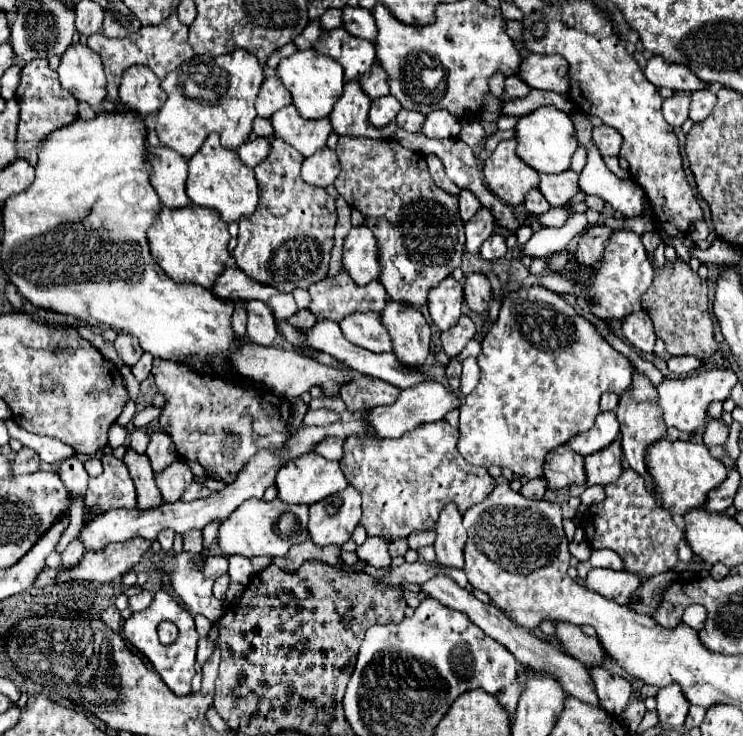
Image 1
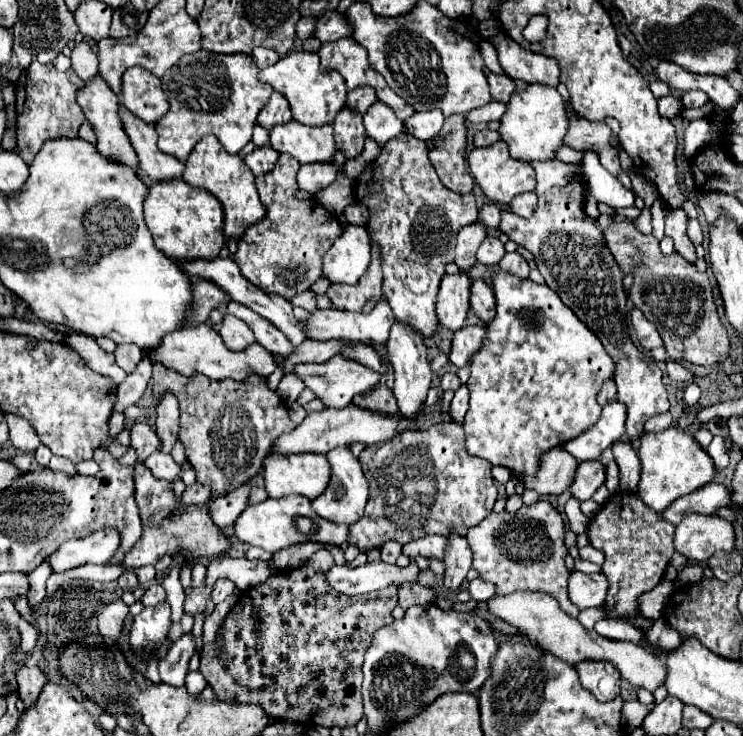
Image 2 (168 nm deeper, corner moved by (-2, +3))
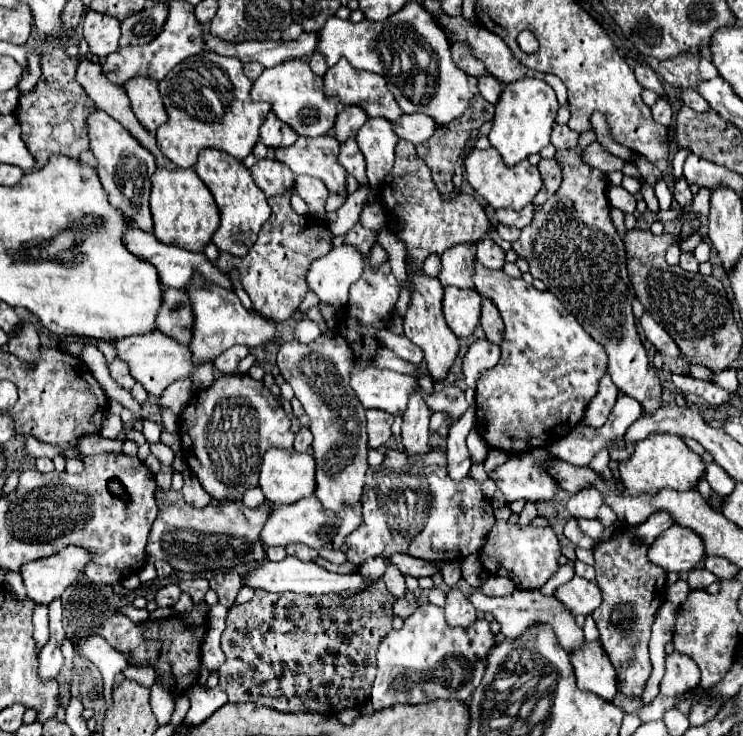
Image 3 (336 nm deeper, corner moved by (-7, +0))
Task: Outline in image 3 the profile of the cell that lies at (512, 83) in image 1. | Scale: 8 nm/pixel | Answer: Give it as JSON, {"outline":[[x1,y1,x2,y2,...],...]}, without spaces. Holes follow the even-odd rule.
{"outline":[[482,75,482,77,478,77,478,89,480,89,480,95,486,101,490,101,492,105,496,105,498,99,500,99,500,95,502,95,504,85,498,79,494,79,492,75]]}

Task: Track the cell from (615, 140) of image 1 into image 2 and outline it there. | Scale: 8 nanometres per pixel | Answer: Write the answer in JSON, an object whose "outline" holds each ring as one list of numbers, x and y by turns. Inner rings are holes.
{"outline":[[567,112,569,116,569,132,565,134,565,146,571,146,579,152,599,150,601,164,615,176,623,172,619,166,617,148,611,146,611,128,605,122,589,122,575,112]]}

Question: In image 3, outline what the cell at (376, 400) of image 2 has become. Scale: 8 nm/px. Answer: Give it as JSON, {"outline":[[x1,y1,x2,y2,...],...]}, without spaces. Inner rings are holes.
{"outline":[[366,409,366,419,368,419,368,443,370,447,378,449,392,437,394,417,382,409]]}

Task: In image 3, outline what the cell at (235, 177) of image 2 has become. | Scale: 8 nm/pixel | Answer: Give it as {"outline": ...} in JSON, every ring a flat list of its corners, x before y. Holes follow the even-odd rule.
{"outline":[[212,147,202,149,194,165,194,171,212,191,220,209,220,227,214,233,212,243,216,243,218,249,230,255,246,257,250,247,254,245,254,239,258,237,258,231,262,229,264,221,270,217,270,207,266,203,262,189,254,183,250,171,240,161,234,161,226,151,220,149,212,149]]}

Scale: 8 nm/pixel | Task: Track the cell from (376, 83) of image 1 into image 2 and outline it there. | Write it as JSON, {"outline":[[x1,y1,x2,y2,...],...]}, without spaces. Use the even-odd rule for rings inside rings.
{"outline":[[361,86,361,88,355,88,355,90,347,92,347,102,345,102,345,106,347,106,349,110,357,112,357,114,365,114,367,108,369,108,371,104,375,104,375,102,377,102,375,90]]}

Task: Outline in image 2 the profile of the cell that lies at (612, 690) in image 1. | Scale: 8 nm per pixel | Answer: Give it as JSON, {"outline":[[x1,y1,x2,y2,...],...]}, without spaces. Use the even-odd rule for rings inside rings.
{"outline":[[585,660,575,666,579,672,579,682,589,690,599,702,609,702,619,696,621,674,607,660]]}

